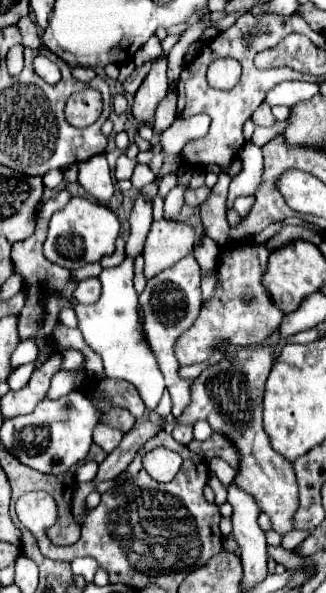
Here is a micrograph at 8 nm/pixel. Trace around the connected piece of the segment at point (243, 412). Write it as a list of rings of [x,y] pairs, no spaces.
[[[244,347],[238,351],[224,353],[224,359],[216,365],[206,367],[190,387],[190,405],[180,417],[164,427],[166,433],[180,423],[194,425],[196,421],[208,421],[210,427],[224,435],[240,455],[240,467],[236,471],[234,483],[254,497],[258,507],[270,517],[272,529],[276,533],[286,533],[292,529],[292,513],[296,511],[298,483],[292,463],[272,449],[270,437],[262,429],[262,393],[264,381],[270,373],[276,347]]]

